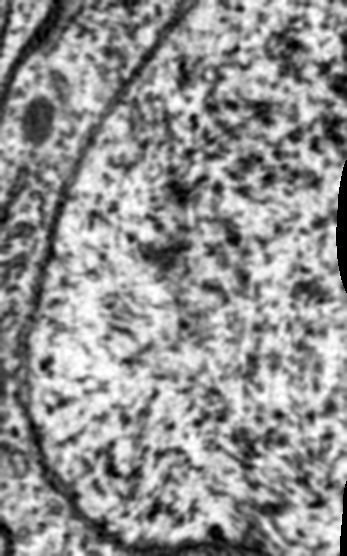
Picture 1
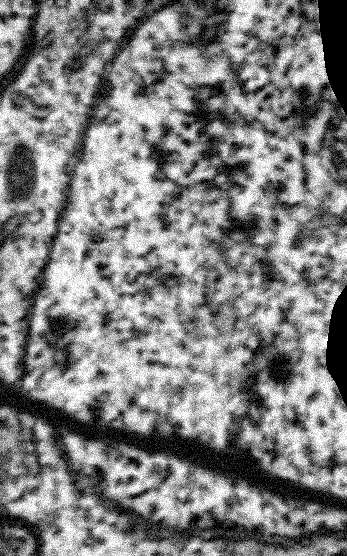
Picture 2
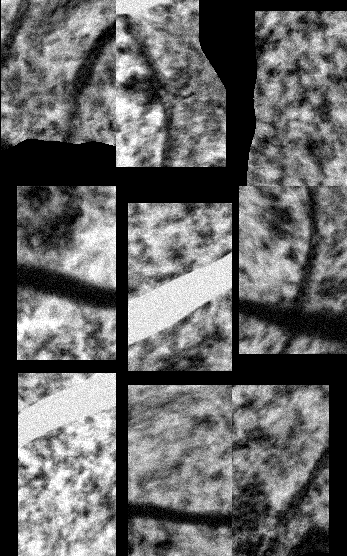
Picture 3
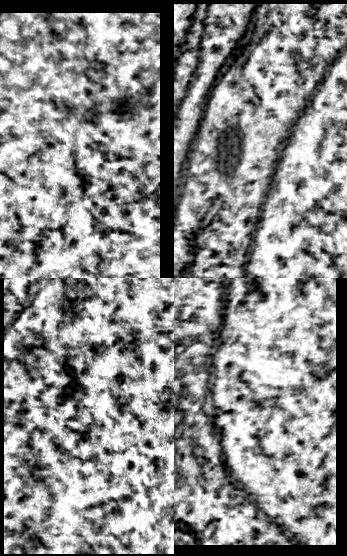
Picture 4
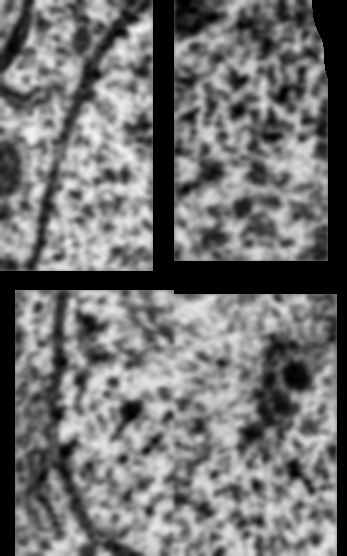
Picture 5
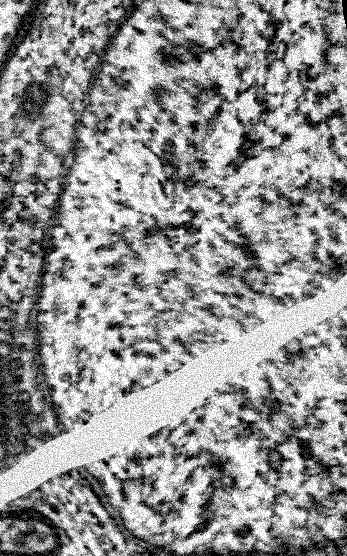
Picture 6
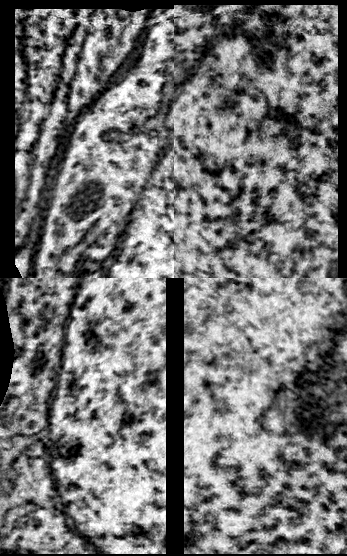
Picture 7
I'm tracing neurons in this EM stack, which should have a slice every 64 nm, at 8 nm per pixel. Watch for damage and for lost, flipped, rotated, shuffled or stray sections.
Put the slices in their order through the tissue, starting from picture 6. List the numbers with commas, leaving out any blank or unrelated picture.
6, 1, 4, 2, 5, 3, 7

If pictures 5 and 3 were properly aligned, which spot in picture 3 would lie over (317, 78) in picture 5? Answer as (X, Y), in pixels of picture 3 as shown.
(268, 88)

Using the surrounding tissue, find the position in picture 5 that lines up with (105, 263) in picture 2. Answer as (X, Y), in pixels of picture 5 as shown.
(95, 242)

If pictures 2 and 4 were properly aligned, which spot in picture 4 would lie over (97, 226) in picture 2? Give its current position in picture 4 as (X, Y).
(302, 204)

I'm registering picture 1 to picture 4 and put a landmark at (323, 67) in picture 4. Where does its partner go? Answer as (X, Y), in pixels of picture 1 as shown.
(137, 59)

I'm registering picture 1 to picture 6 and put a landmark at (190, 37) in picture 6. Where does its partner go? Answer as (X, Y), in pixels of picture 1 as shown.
(198, 57)

